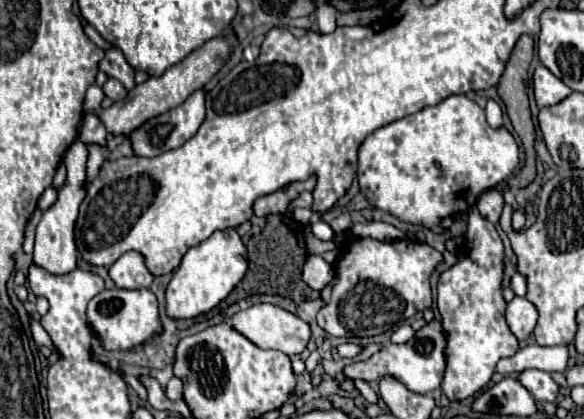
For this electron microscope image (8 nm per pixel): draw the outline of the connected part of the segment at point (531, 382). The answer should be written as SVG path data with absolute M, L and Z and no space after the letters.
M528 370L528 372L522 372L518 376L518 380L540 402L554 402L558 396L558 384L552 380L552 376L548 372Z

